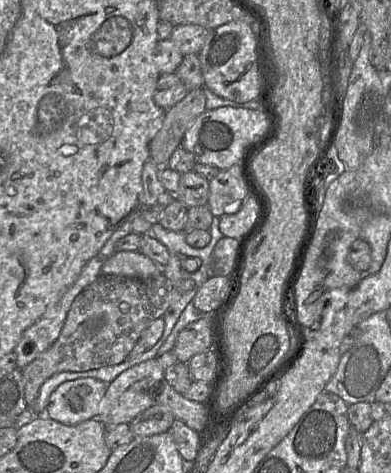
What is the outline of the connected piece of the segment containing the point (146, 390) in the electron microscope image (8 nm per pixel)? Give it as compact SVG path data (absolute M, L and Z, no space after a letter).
M157 358L136 364L121 374L106 386L106 392L101 400L98 419L106 427L121 423L129 424L138 414L155 405L155 390L158 384L166 378L166 371L159 365Z

